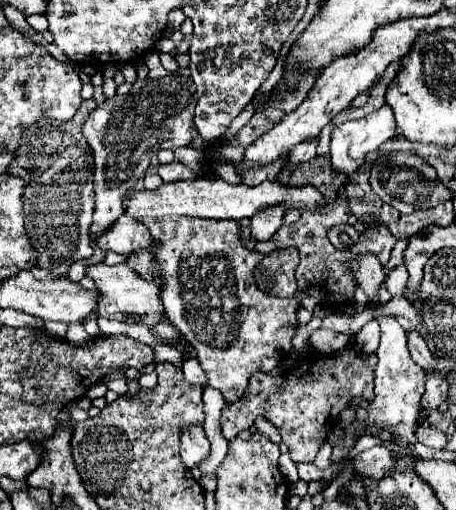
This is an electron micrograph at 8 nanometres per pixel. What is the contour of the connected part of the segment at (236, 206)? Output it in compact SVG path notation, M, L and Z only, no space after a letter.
M193 179L193 181L177 181L177 183L163 183L155 191L141 189L137 193L129 193L125 197L125 213L129 217L173 217L173 215L191 215L191 217L203 217L203 219L251 219L259 209L283 205L285 211L297 209L301 211L317 211L325 205L325 197L315 187L301 187L293 189L289 185L281 185L277 181L263 181L261 185L247 187L247 185L233 185L223 179Z

